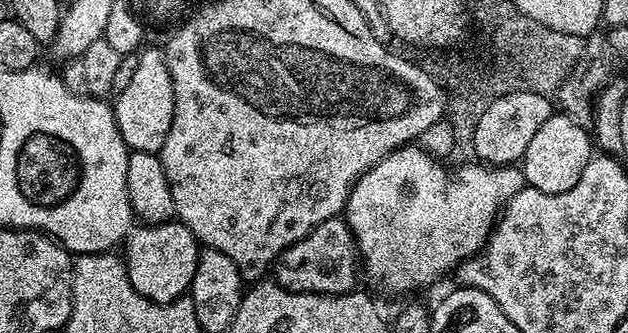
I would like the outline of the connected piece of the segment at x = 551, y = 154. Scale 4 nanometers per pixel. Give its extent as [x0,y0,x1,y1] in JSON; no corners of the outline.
[523,112,595,195]

